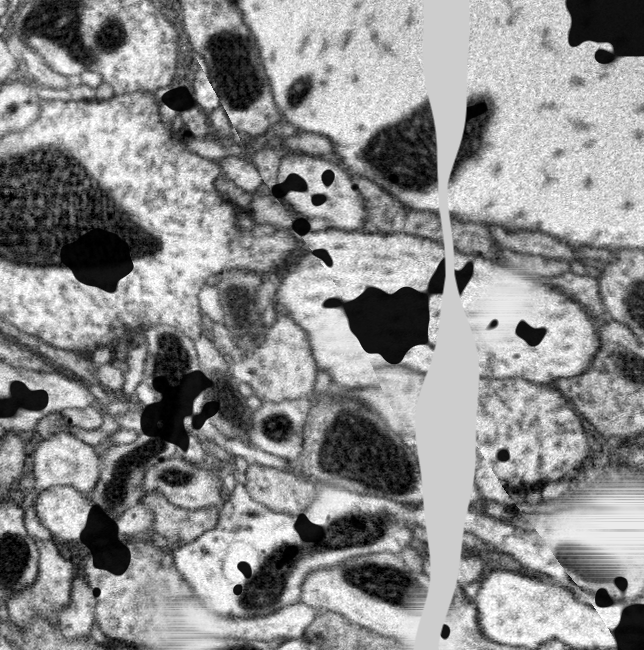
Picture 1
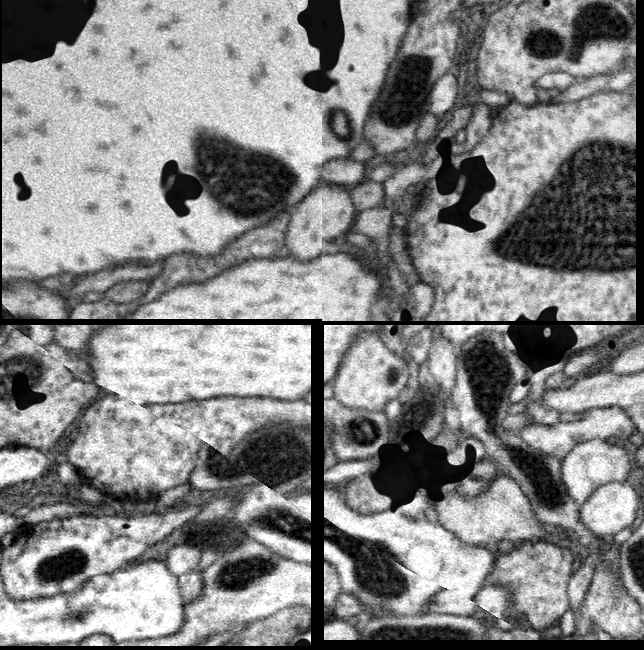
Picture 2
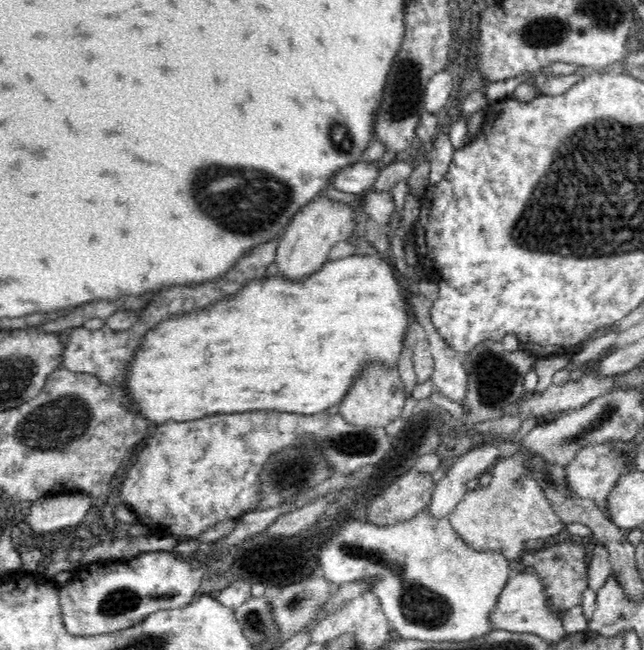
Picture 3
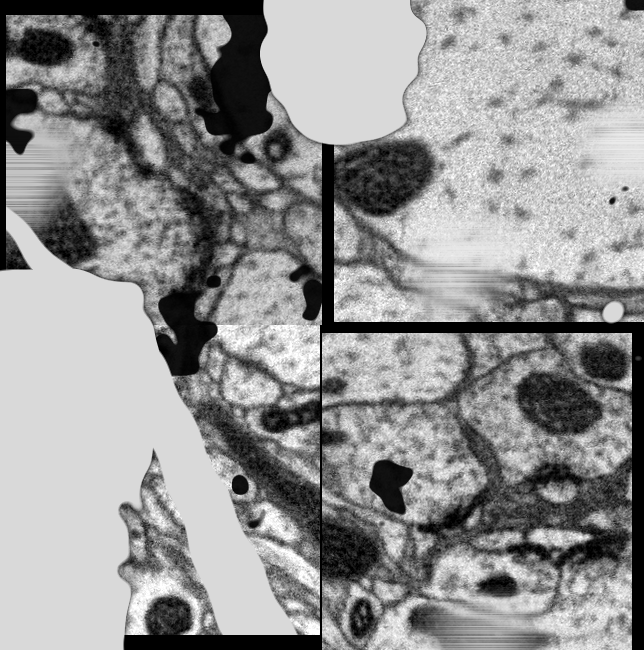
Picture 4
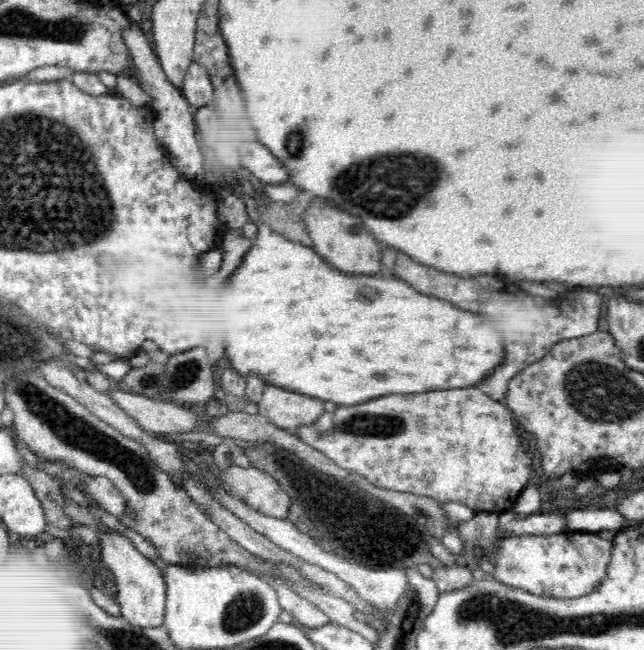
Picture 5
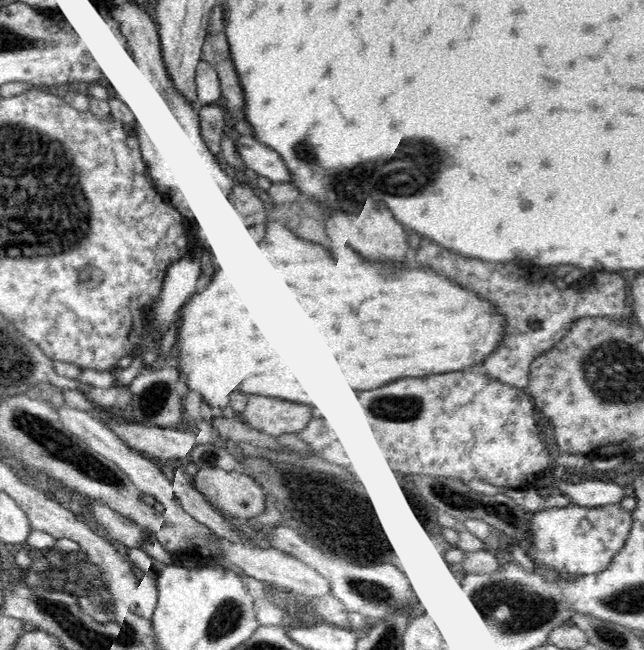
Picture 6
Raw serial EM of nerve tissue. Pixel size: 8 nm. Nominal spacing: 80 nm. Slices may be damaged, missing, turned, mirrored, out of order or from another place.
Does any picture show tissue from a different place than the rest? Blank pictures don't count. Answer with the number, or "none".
none

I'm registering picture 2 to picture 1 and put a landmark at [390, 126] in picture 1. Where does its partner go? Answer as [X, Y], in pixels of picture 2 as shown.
[254, 150]

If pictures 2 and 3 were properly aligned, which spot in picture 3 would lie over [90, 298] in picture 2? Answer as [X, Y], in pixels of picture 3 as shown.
[89, 327]

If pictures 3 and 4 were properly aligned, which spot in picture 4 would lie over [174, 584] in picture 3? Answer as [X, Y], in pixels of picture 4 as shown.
[441, 576]

